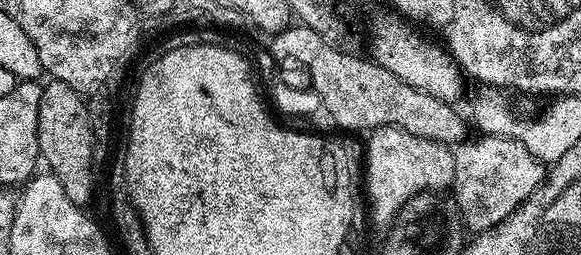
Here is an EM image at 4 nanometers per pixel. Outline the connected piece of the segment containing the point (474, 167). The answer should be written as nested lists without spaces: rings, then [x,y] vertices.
[[[478,135],[474,141],[466,139],[452,146],[452,151],[455,175],[451,196],[457,202],[464,228],[474,234],[503,223],[545,180],[547,169],[542,161],[510,137]]]

